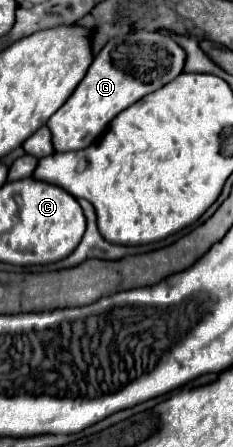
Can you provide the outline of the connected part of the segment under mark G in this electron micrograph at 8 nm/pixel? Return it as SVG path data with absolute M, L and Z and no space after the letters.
M133 31L107 41L73 95L47 123L53 133L55 151L77 151L95 143L115 115L173 81L183 71L183 65L185 51L169 35L159 31Z

